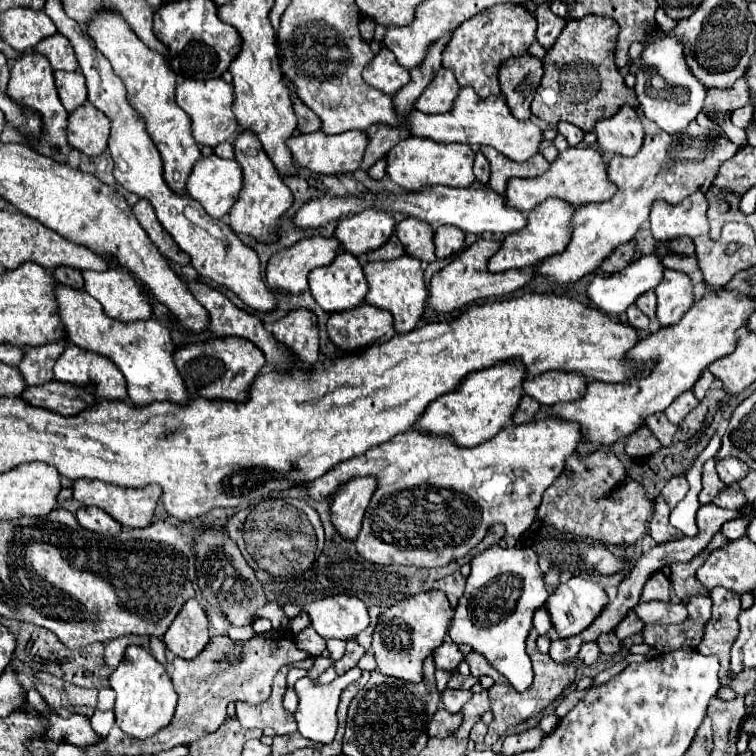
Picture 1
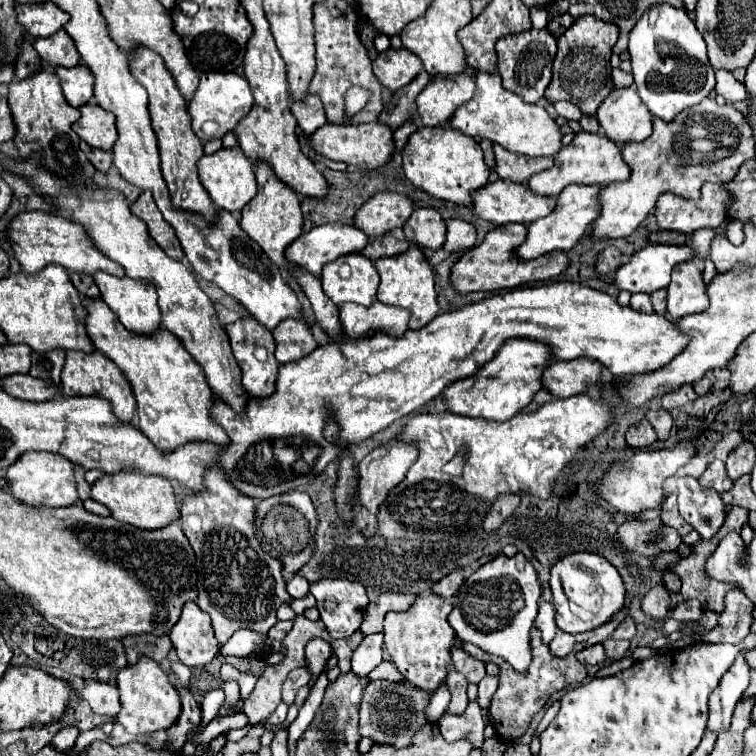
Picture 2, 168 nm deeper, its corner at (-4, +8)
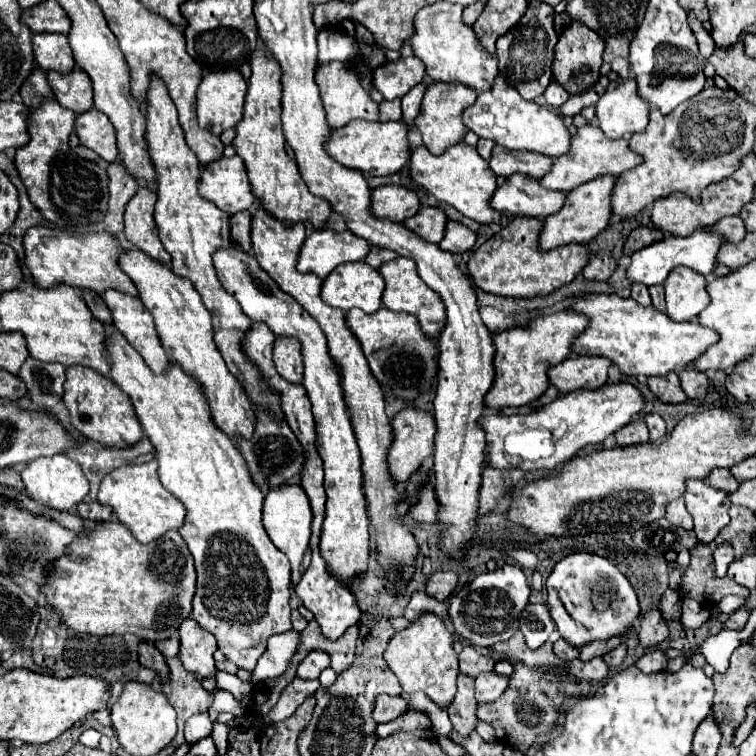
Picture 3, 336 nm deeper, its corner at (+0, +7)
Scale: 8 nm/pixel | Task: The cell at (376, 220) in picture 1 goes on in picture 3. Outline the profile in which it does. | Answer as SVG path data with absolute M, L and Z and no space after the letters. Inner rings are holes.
M383 185L373 189L373 215L387 217L391 221L403 223L407 217L413 217L419 211L417 195L401 185Z

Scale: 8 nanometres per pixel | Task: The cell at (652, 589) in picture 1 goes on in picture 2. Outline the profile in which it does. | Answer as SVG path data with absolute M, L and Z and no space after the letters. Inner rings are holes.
M663 582L655 584L645 596L643 596L643 612L649 614L651 618L655 620L663 620L669 612L669 604L671 604L671 598L669 598L669 590L665 588Z

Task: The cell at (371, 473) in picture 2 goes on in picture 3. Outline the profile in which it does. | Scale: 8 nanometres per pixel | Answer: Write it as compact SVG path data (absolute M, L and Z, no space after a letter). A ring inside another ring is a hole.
M405 407L393 417L393 445L389 449L389 473L397 483L407 483L407 479L419 469L423 459L433 455L433 437L437 431L437 423L433 421L433 413L429 409Z

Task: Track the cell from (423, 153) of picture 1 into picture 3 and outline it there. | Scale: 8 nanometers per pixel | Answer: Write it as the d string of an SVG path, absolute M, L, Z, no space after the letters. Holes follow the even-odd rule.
M457 143L449 147L443 155L433 155L427 151L427 147L417 147L411 151L411 179L415 179L417 185L425 187L431 195L435 195L439 201L445 201L453 205L459 213L465 217L489 225L489 223L503 223L505 215L495 211L489 201L497 189L497 177L489 169L489 163L481 159L475 147Z

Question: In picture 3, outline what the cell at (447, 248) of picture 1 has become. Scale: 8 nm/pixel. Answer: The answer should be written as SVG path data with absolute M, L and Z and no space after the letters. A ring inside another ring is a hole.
M447 221L445 237L439 243L439 247L449 253L465 253L475 245L475 241L477 241L477 235L471 229L467 229L463 223Z

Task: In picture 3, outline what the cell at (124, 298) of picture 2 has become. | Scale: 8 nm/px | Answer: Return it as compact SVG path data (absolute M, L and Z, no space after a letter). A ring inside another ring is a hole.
M107 289L103 293L103 299L113 313L113 325L139 351L149 369L157 375L163 375L169 369L171 359L161 347L153 315L145 309L145 305L139 299L121 291Z

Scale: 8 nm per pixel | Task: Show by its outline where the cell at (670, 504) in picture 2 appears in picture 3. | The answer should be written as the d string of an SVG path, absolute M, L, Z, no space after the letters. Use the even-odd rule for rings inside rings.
M679 497L679 499L675 499L675 501L671 501L671 503L667 505L665 517L667 517L673 525L677 525L677 527L681 527L681 529L693 529L693 519L689 517L689 511L685 509L683 497Z

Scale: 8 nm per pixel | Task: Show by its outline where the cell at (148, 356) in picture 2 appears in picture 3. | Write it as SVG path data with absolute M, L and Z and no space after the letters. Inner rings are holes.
M115 331L111 339L107 339L107 353L113 367L111 379L131 397L143 431L157 451L159 477L163 487L171 491L187 509L187 517L179 533L185 539L197 569L197 593L193 599L191 617L199 623L199 627L215 635L219 651L223 651L229 661L233 661L237 667L253 671L257 659L267 649L267 639L275 633L293 629L289 619L291 565L289 559L275 549L263 529L261 507L265 495L253 483L247 463L239 449L235 449L233 441L223 431L215 429L203 389L191 375L187 377L187 373L175 363L165 375L153 375L143 357L127 343L127 339L119 331Z

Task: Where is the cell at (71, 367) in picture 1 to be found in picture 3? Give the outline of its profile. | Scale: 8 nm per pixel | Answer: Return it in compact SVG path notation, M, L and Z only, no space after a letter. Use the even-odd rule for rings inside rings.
M89 367L67 369L63 403L67 405L71 425L91 441L99 441L109 449L127 449L143 439L141 423L127 393L123 393L111 379L99 375Z

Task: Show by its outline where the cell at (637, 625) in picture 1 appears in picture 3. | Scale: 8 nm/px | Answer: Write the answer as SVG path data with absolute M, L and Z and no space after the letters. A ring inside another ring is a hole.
M611 637L609 641L593 641L593 643L579 649L579 659L589 661L593 657L603 657L605 653L613 651L619 643L621 643L621 637Z

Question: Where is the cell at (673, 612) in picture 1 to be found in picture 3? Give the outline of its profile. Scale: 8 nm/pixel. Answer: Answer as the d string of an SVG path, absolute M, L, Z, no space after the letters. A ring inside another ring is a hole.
M683 599L683 615L681 615L681 623L687 629L699 629L703 623L707 623L711 617L711 611L705 609L701 603L693 601L693 599Z

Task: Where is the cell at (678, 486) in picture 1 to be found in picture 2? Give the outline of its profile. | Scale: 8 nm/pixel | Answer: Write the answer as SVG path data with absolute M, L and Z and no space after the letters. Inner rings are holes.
M677 478L677 502L681 516L699 532L701 538L709 540L725 522L725 504L713 490L701 488L697 478Z

